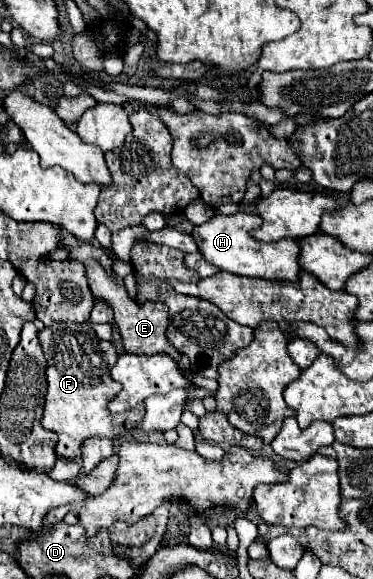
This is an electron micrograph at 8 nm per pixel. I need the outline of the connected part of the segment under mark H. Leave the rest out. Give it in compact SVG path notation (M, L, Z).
M237 212L233 216L213 216L201 226L195 226L191 236L195 238L199 252L207 262L213 266L227 270L231 274L247 276L247 278L265 278L265 280L279 280L279 282L295 282L299 276L299 262L297 262L297 242L283 240L283 242L259 242L249 236L253 228L261 226L261 218L247 212Z

